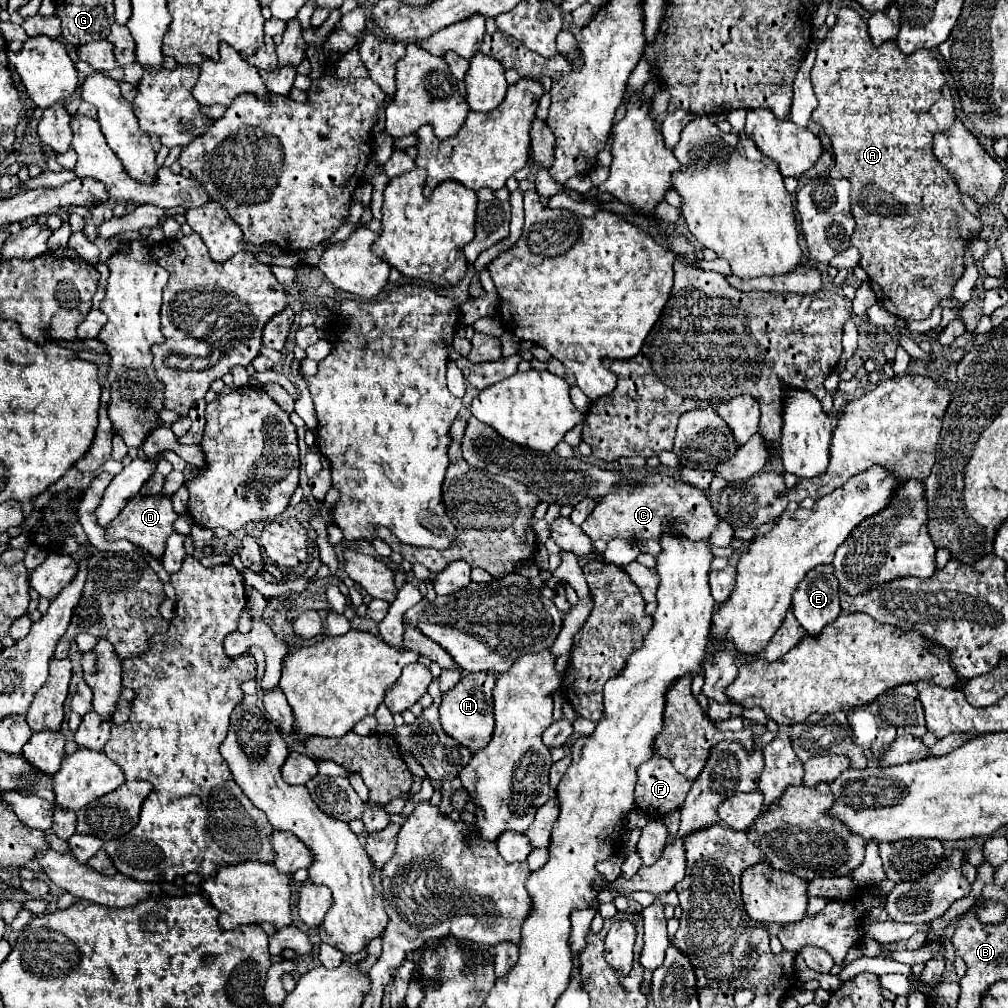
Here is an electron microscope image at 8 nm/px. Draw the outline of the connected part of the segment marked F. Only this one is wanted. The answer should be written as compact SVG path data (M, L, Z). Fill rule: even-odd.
M653 757L637 771L635 805L653 819L665 817L665 813L683 807L683 799L691 789L691 781L667 761L669 759Z

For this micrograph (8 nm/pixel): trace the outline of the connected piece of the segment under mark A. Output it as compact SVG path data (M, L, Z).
M841 7L837 13L837 23L835 27L831 27L831 31L827 33L825 41L821 41L817 45L817 59L815 65L811 69L811 83L813 83L813 91L815 97L819 101L819 107L813 111L811 119L823 127L823 131L829 135L831 145L833 145L833 155L835 155L835 165L831 167L831 177L845 177L851 183L851 213L855 217L855 233L851 237L851 243L859 249L861 253L861 269L869 275L869 285L877 295L877 303L887 309L891 315L905 319L905 321L923 321L931 315L931 311L939 305L939 301L947 295L953 293L953 287L957 283L957 279L963 275L965 271L965 249L967 243L983 229L983 221L979 217L975 217L973 213L969 213L959 197L957 185L953 183L951 175L947 175L947 171L943 169L943 165L933 157L933 135L935 133L943 133L951 129L951 123L955 121L955 107L953 107L953 97L951 91L947 87L947 79L941 71L941 63L933 57L931 51L915 51L915 55L903 55L897 47L897 43L883 43L879 47L875 47L871 43L871 37L867 33L867 23L859 17L857 11L849 9L849 7Z

